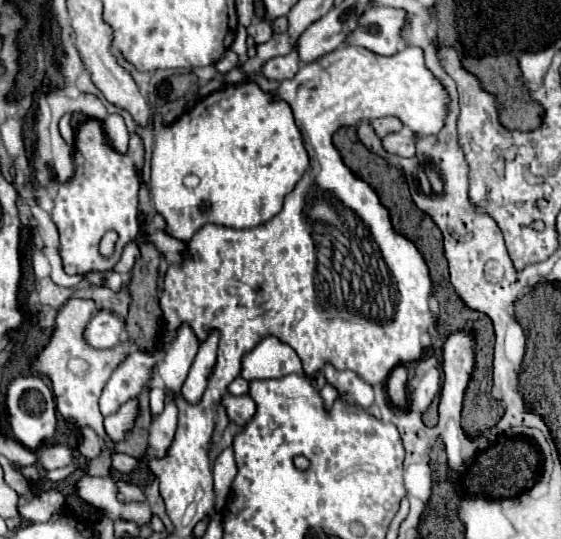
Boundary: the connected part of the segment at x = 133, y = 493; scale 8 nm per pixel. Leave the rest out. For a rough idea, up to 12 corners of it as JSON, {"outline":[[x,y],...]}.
{"outline":[[125,481],[121,483],[121,495],[125,499],[141,499],[145,495],[137,485],[129,485]]}

